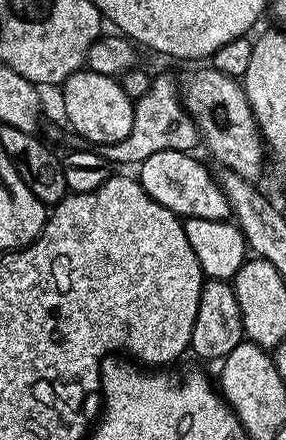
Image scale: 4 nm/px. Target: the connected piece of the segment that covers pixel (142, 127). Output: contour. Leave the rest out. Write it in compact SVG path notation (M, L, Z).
M161 74L152 79L146 94L136 99L133 108L133 123L131 132L123 140L104 147L105 159L110 164L122 162L129 166L140 164L147 160L147 156L155 156L155 152L167 152L168 150L196 151L199 146L197 126L191 120L183 105L183 94L176 82L169 74Z

